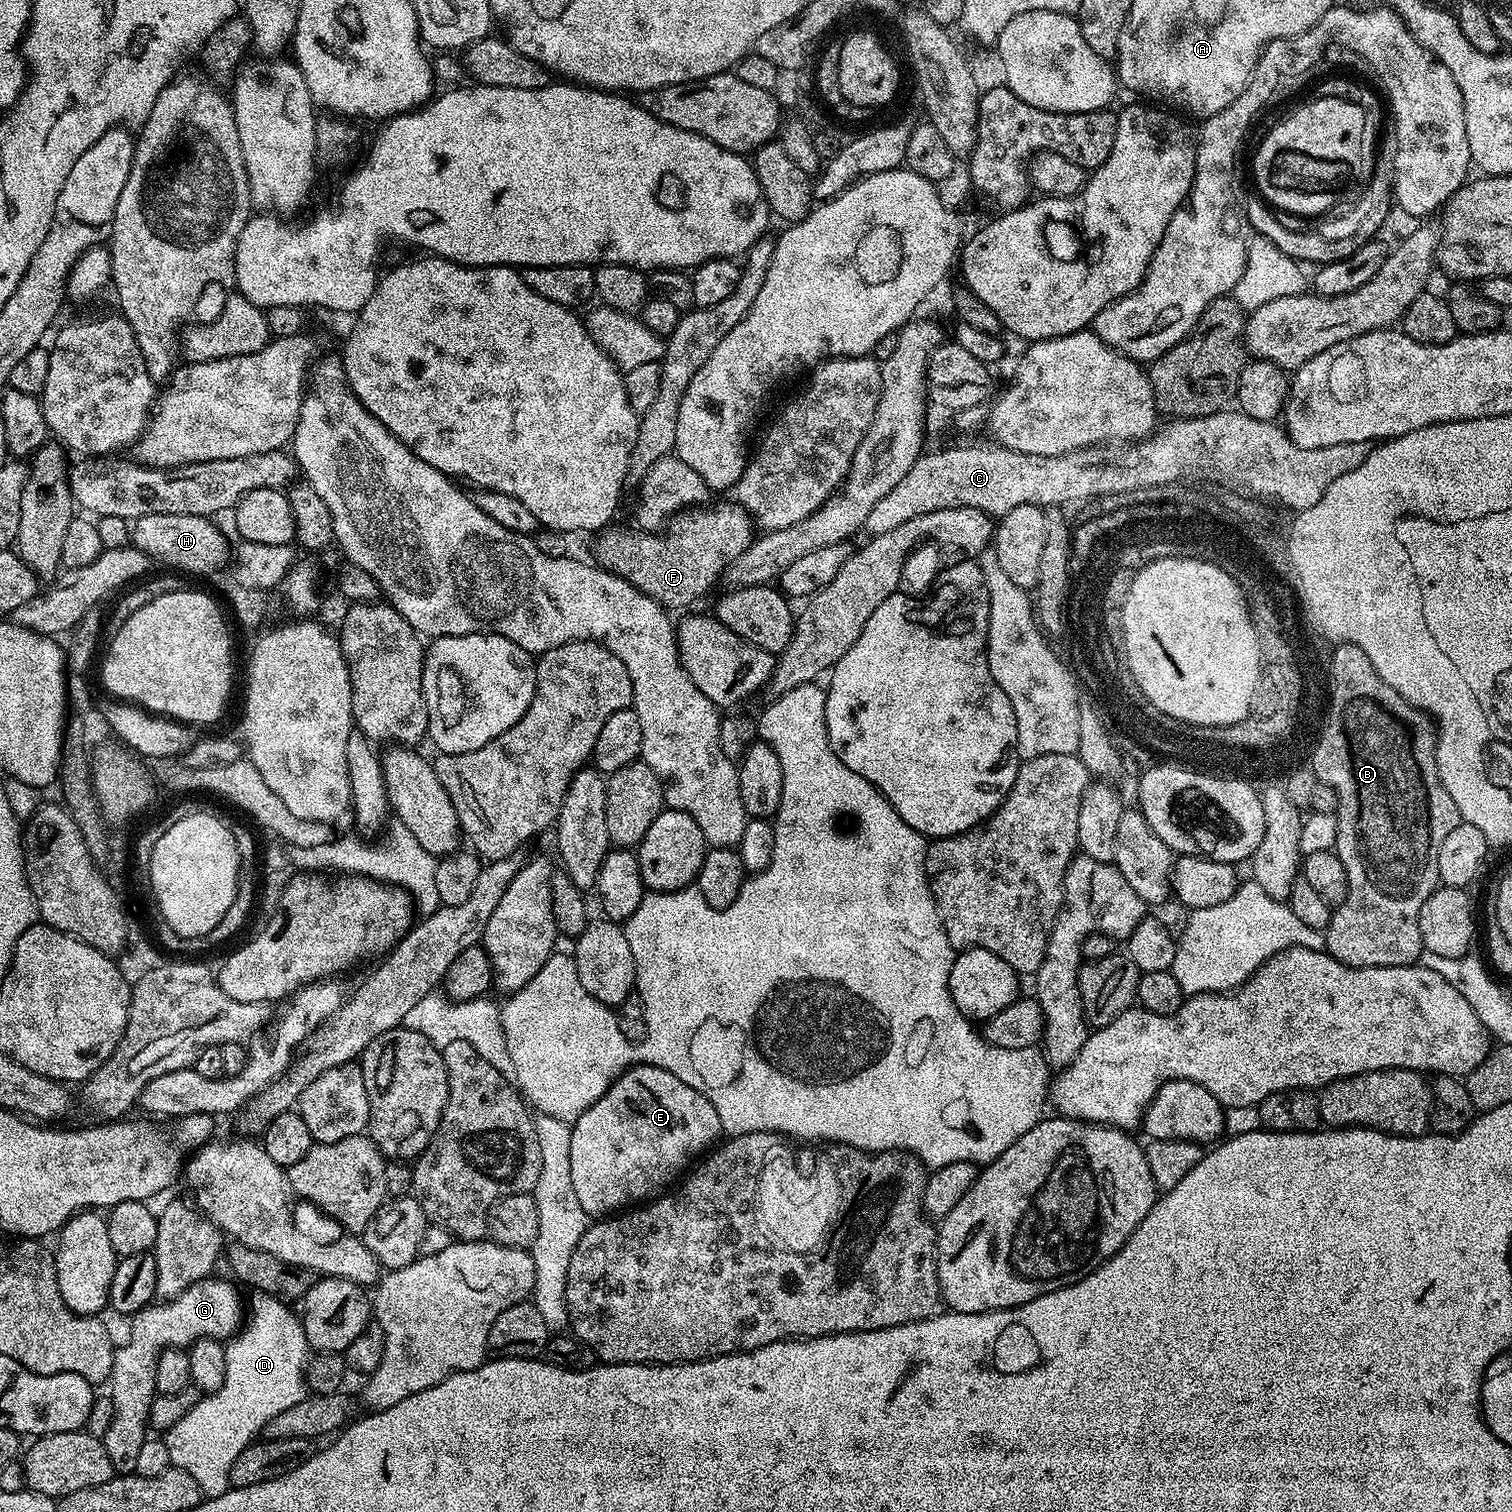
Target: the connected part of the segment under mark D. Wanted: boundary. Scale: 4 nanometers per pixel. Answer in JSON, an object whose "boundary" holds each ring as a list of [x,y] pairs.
{"boundary":[[[256,1294],[253,1295],[253,1297],[252,1308],[250,1304],[250,1315],[247,1317],[246,1323],[226,1344],[226,1382],[222,1382],[222,1386],[218,1391],[201,1395],[199,1402],[194,1406],[194,1410],[190,1410],[190,1414],[186,1414],[186,1418],[174,1422],[174,1426],[170,1426],[166,1429],[162,1436],[164,1444],[170,1450],[170,1462],[172,1463],[172,1467],[186,1470],[186,1474],[190,1474],[190,1478],[194,1478],[194,1482],[200,1484],[200,1494],[201,1497],[204,1498],[221,1496],[230,1491],[228,1479],[230,1478],[230,1466],[234,1466],[234,1458],[238,1458],[238,1454],[242,1454],[242,1450],[246,1450],[246,1446],[253,1443],[253,1441],[263,1433],[264,1427],[267,1426],[274,1417],[278,1414],[282,1414],[282,1410],[290,1410],[290,1406],[302,1402],[302,1398],[306,1395],[306,1369],[310,1359],[310,1349],[308,1347],[308,1339],[304,1333],[303,1319],[301,1319],[297,1313],[295,1316],[294,1313],[288,1312],[289,1305],[283,1300],[276,1300],[272,1296],[263,1294]]]}

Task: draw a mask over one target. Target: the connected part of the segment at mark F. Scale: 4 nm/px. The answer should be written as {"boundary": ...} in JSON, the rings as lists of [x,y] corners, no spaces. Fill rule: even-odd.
{"boundary":[[[735,502],[708,507],[696,506],[679,513],[671,521],[672,532],[663,534],[609,526],[595,537],[595,563],[615,576],[623,576],[663,608],[688,608],[711,590],[712,583],[723,577],[734,558],[746,551],[754,539],[754,521],[745,508]]]}

